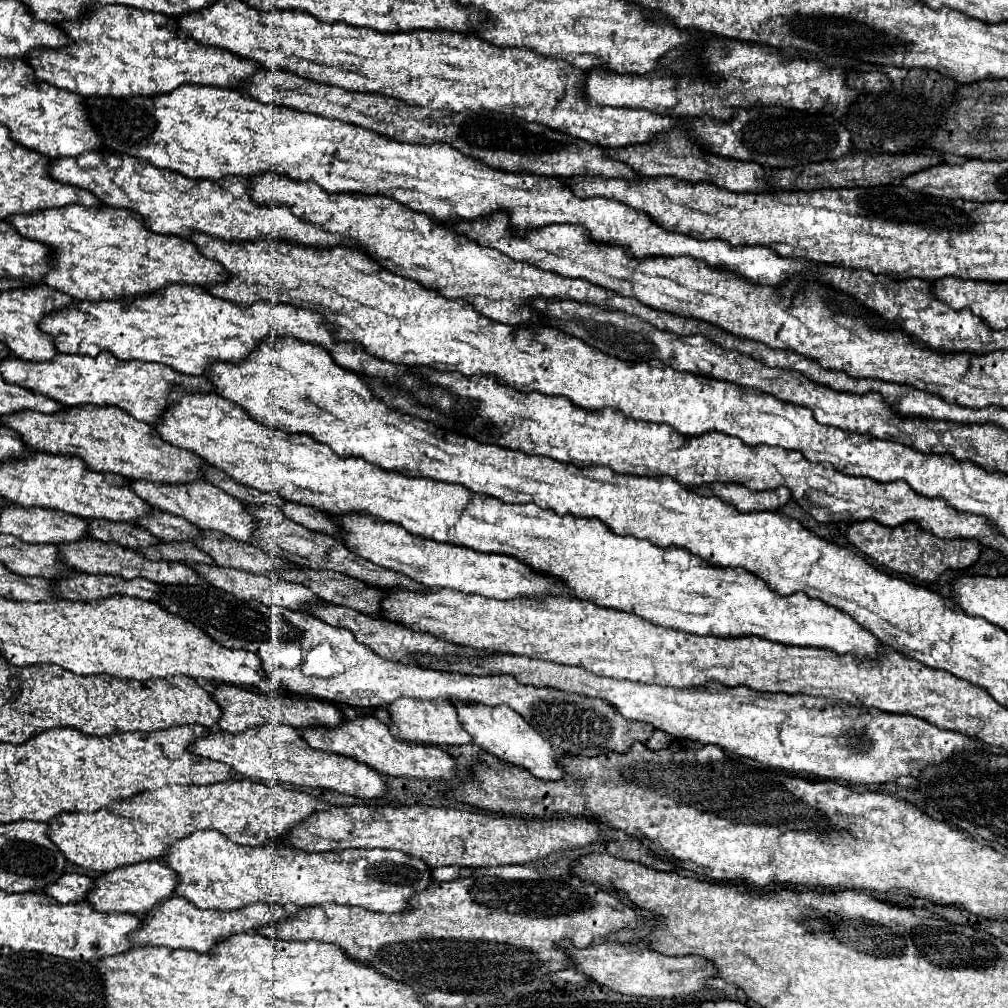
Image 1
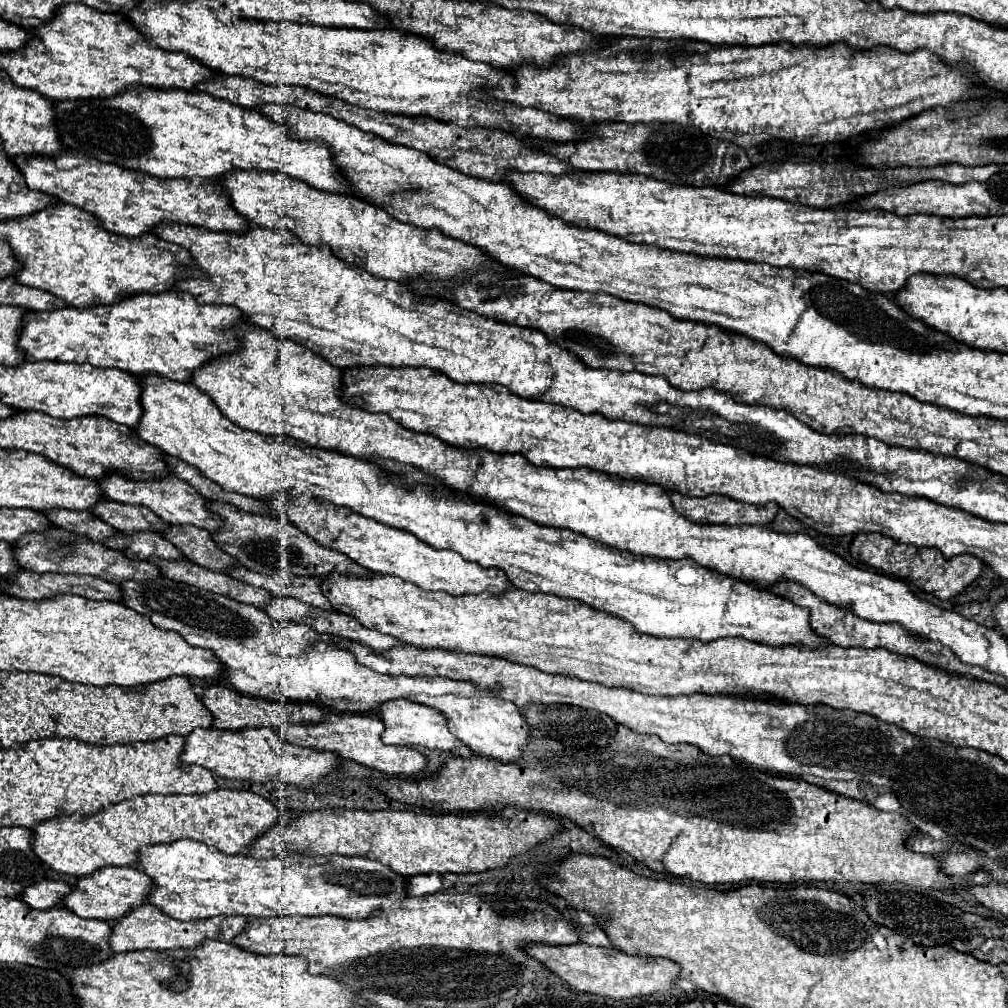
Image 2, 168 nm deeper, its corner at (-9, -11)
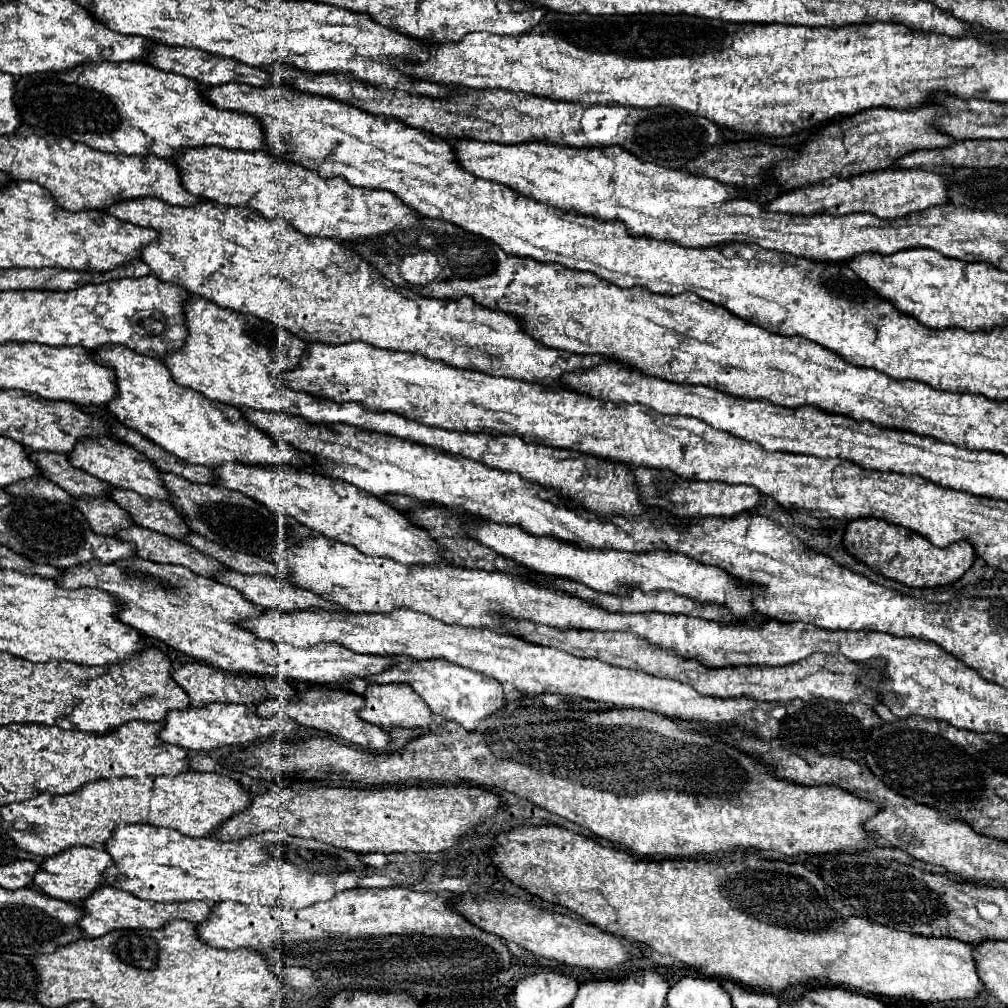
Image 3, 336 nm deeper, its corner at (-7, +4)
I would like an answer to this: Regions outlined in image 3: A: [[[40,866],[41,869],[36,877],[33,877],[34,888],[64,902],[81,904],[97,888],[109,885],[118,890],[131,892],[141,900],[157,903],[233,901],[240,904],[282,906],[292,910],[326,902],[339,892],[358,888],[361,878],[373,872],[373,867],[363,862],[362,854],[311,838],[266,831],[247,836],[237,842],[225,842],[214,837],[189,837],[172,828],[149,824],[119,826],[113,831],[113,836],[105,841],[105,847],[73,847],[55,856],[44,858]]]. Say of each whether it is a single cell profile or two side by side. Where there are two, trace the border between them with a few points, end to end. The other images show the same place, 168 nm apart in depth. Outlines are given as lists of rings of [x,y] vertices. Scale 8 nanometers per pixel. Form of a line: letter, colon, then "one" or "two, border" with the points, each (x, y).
A: two, border (105, 847), (113, 861), (104, 874), (106, 884)

